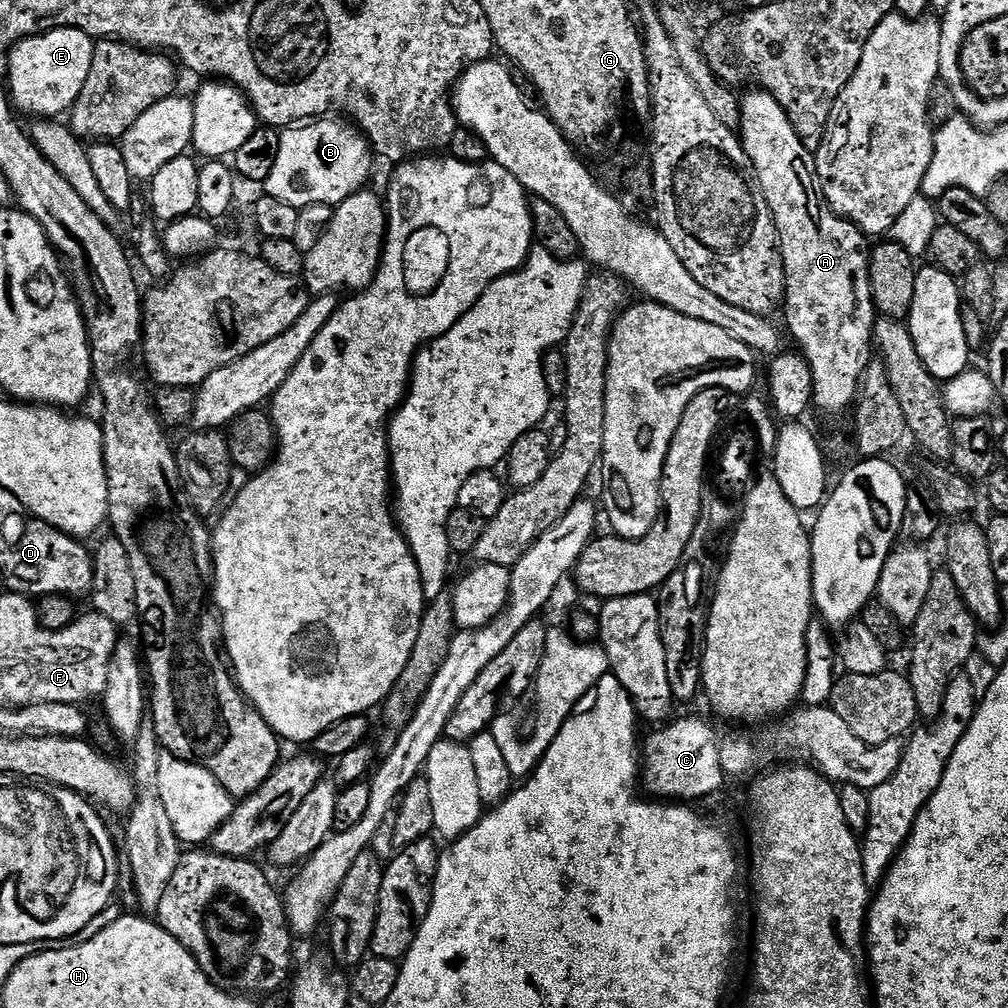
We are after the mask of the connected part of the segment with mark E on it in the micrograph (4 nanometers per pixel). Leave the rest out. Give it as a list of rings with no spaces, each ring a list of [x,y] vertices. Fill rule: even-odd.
[[[55,28],[42,35],[29,36],[8,54],[8,89],[13,105],[36,118],[58,118],[75,104],[89,77],[95,39],[80,28]]]

